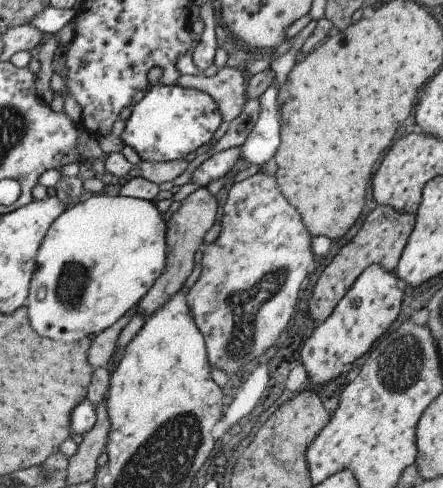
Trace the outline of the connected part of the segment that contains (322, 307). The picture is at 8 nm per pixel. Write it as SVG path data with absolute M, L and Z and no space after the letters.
M376 205L365 217L363 225L359 227L359 231L355 233L353 239L337 251L337 255L331 259L331 263L321 271L321 275L318 275L308 301L309 317L317 323L325 321L333 311L333 307L343 298L343 295L347 294L355 279L369 265L383 265L385 271L394 271L414 223L415 214L413 213L395 211L389 205Z

